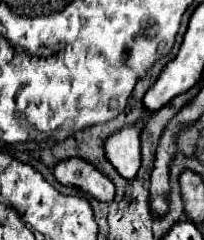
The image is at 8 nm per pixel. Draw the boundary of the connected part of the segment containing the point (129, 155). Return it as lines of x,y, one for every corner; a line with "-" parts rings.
144,121
132,123
116,133
112,133
104,141
104,153
106,159
112,163
112,167
118,171
124,179
134,179
134,175
140,169
142,153
140,153
140,135
146,127

